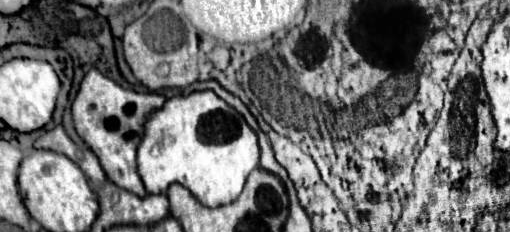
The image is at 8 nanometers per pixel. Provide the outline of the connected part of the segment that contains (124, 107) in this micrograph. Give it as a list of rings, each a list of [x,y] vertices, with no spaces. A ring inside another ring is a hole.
[[[92,68],[80,82],[78,94],[72,102],[72,120],[78,136],[92,148],[98,156],[106,176],[120,188],[134,192],[136,196],[146,196],[144,184],[136,170],[136,148],[142,138],[142,126],[146,116],[164,104],[164,96],[156,92],[134,92],[122,88],[112,78],[104,76],[98,68]]]

